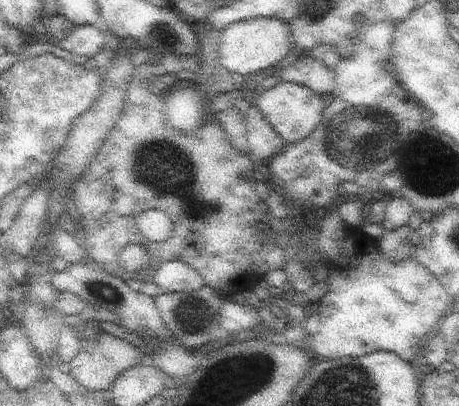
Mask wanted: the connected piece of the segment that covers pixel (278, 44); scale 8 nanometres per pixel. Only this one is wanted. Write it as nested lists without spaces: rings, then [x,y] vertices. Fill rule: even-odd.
[[[273,17],[248,18],[231,23],[223,29],[219,43],[220,63],[228,70],[245,76],[274,68],[297,47],[292,37],[291,25]]]

